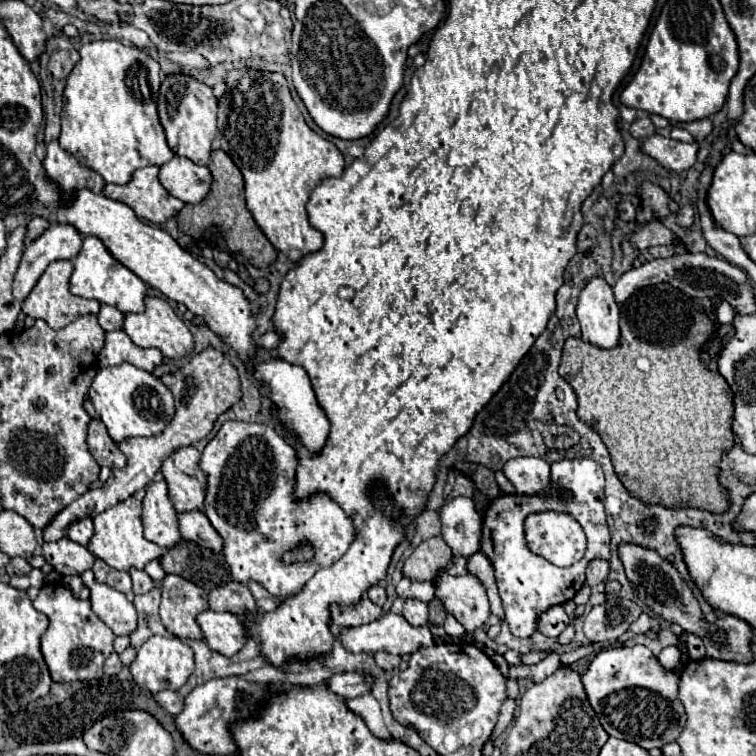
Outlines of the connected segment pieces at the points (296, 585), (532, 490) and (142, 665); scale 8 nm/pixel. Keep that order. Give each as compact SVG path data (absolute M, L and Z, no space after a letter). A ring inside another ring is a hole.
M223 422L201 454L201 470L209 480L205 516L225 540L223 556L239 582L255 580L275 596L293 596L319 568L337 562L357 538L353 518L325 492L305 500L293 496L297 454L273 424ZM303 544L313 548L311 560L293 564L281 560L285 552Z
M533 456L511 458L509 462L503 464L503 474L515 486L515 492L525 496L531 496L549 488L551 486L549 472L551 472L549 462L545 462L543 458L533 458Z
M153 636L137 650L137 658L131 664L131 674L133 674L133 680L141 688L147 688L149 692L157 694L161 690L179 690L191 676L193 668L195 668L193 650L187 642L181 642L175 636L171 636L171 638Z

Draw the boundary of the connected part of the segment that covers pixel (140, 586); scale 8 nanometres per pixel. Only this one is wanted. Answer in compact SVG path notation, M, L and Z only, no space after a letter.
M129 570L131 578L133 578L133 592L135 594L145 594L153 588L153 580L149 578L149 574L145 570Z

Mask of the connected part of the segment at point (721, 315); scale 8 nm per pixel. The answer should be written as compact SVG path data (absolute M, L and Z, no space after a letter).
M723 302L723 304L717 308L717 320L719 320L721 324L733 322L733 316L735 316L735 310L733 310L733 306L729 306L729 302Z

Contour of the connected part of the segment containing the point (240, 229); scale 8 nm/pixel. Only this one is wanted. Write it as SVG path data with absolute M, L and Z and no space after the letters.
M215 150L211 152L211 160L209 160L209 170L213 172L213 186L211 186L211 194L201 202L201 204L187 204L179 214L177 214L177 222L179 222L179 230L185 234L191 234L191 230L195 226L201 224L213 224L221 230L225 246L213 246L213 242L209 240L207 244L211 248L219 248L219 250L229 250L233 254L241 254L245 256L255 268L267 268L269 264L275 262L277 258L277 250L273 248L273 244L265 238L265 234L261 232L261 228L257 226L257 222L253 220L251 212L245 206L245 186L243 186L243 174L241 170L235 166L235 162L223 152L223 150Z

